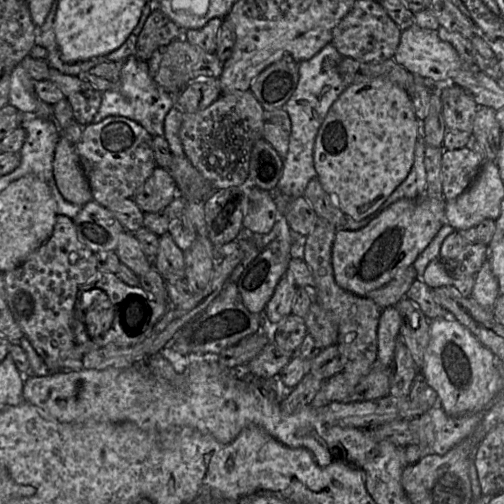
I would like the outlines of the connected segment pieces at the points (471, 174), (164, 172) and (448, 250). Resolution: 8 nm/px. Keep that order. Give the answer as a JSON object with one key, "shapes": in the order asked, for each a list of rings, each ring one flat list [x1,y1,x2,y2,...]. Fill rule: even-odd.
{"shapes":[[[463,147,455,150,444,149,441,160,441,182,443,196,450,201,462,194,471,185,485,159]],[[156,166,132,199,144,213,160,212,177,195,177,186,169,170]],[[454,230,444,239,438,258,453,278,475,276,487,259,487,246,470,243]]]}

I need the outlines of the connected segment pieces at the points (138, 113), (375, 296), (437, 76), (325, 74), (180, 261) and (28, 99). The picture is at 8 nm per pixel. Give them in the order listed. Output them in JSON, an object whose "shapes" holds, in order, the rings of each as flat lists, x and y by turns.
{"shapes":[[[134,55,120,63,121,83,117,89,101,93,101,104,92,123,98,123,109,116,123,116,140,124,152,136,163,136,164,119,169,110,176,106,175,96,167,93,149,75,146,61]],[[410,265,387,284,370,291,365,297,372,299,382,309,394,306,401,298,406,297,406,292,416,278,416,270]],[[417,25,402,31,393,60,424,79,429,88,432,84,453,83,450,79,450,72,462,68,461,59,450,43,441,40,436,30,424,29]],[[328,43,312,58,299,63,299,80,295,91,283,106,291,121,288,152,283,159,282,175,276,191,288,198,304,195,308,182,317,177,313,153,318,130,330,107,347,88,338,73,338,65,344,57]],[[169,231,159,236,158,252,150,259,165,281,185,279,184,252,174,242]],[[19,63,11,73,8,104,22,113,35,113,37,99,34,80]]]}

